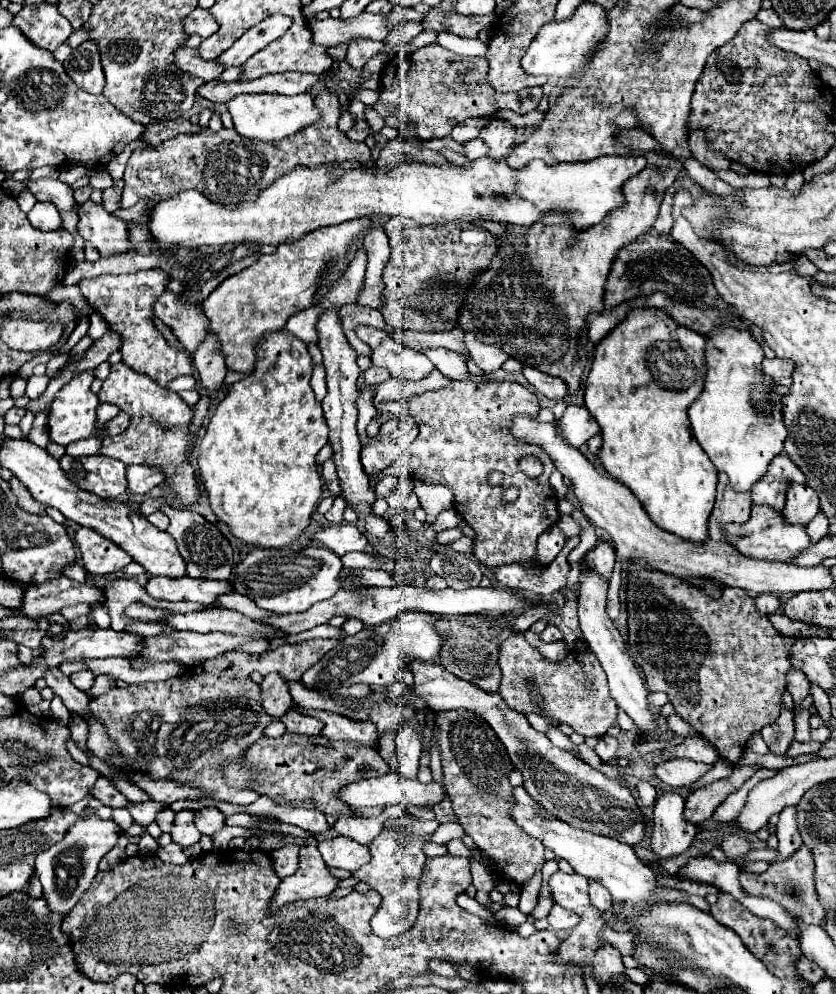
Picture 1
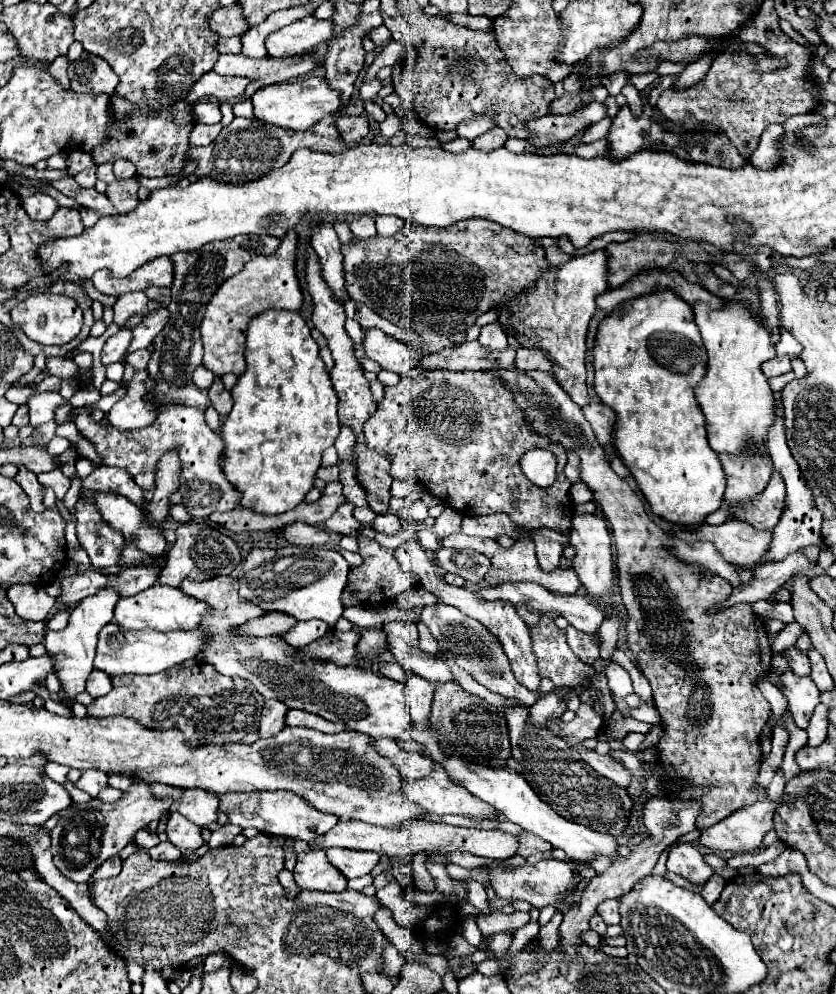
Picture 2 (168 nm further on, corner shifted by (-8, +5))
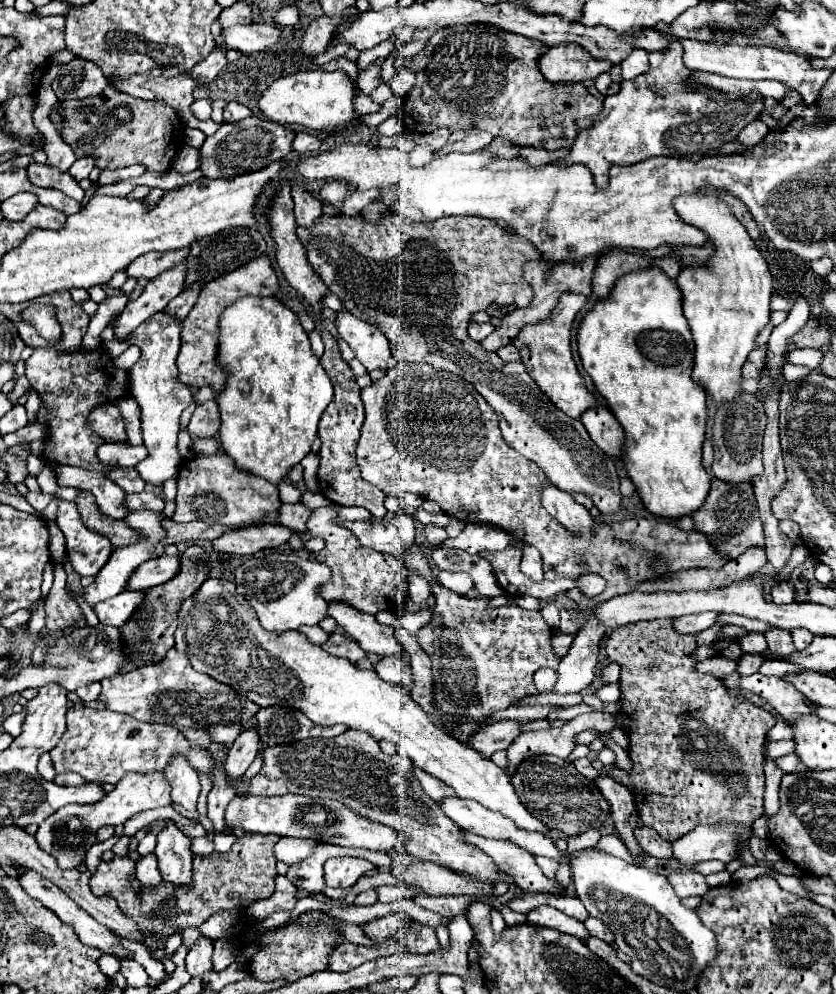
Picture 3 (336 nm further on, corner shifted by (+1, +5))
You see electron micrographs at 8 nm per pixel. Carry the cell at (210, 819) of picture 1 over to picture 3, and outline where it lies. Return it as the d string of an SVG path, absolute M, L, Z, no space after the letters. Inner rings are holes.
M174 756L174 760L170 760L170 768L166 768L164 776L168 778L170 786L172 786L172 800L178 802L184 810L194 812L196 804L198 804L198 796L200 796L200 782L198 782L198 774L186 764L186 760L182 760L182 756Z

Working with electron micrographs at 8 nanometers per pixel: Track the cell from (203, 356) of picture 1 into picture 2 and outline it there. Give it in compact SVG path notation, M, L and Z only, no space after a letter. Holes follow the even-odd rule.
M215 378L213 386L209 388L209 400L211 400L211 406L219 412L221 418L225 418L231 412L231 408L233 408L231 394L223 388L223 384L221 384L219 378Z

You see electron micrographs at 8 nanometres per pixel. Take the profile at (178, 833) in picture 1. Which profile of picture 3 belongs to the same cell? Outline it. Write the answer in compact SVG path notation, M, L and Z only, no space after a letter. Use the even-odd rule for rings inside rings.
M172 820L166 822L164 830L158 834L158 844L154 854L158 856L158 868L162 880L170 884L190 884L192 880L192 838L186 836Z

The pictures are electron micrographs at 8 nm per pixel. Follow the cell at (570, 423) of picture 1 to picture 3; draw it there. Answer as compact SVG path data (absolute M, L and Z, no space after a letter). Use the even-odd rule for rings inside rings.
M604 406L588 408L580 420L586 426L590 438L598 444L598 448L602 448L606 454L612 454L612 456L620 454L624 432L608 408Z

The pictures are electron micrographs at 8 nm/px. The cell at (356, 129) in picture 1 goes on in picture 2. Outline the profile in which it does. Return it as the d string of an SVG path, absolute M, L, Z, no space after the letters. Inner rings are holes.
M339 116L335 120L337 132L347 146L359 144L369 134L369 122L365 116Z

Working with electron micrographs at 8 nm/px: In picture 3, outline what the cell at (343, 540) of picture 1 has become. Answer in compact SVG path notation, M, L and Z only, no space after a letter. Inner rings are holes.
M258 524L242 530L230 530L218 540L212 540L212 544L220 552L250 556L264 548L278 548L282 544L288 544L292 534L294 530L280 524Z

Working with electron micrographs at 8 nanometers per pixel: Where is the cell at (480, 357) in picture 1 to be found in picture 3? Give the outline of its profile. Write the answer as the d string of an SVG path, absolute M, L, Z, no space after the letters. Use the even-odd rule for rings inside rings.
M472 322L470 326L468 326L468 334L470 334L470 338L472 340L476 340L476 342L480 342L480 340L484 340L488 334L492 334L494 332L494 326L488 322L488 324L476 324L476 322Z

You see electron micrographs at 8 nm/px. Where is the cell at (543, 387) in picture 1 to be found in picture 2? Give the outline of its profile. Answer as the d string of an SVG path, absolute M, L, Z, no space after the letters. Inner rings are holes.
M517 348L515 366L521 370L545 370L553 374L553 364L547 360L543 350L539 348Z

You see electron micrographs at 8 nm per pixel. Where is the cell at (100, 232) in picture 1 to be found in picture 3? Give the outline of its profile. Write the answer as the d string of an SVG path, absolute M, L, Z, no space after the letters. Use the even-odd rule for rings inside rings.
M32 162L26 172L28 172L30 182L36 186L56 188L60 192L66 192L70 198L74 198L78 202L84 200L84 190L66 172L60 172L48 164L36 164L36 162Z

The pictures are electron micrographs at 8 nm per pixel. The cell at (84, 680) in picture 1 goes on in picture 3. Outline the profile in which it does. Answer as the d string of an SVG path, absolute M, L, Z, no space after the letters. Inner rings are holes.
M94 682L94 684L88 684L88 686L82 686L76 690L76 694L80 696L82 702L92 702L98 698L98 692L100 692L100 682Z

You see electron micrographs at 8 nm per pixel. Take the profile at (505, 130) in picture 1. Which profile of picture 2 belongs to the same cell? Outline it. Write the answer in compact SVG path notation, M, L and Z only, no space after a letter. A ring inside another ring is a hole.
M495 126L495 128L487 130L485 134L481 134L479 138L475 138L475 140L473 140L473 148L489 152L489 150L501 148L501 146L505 144L505 140L507 140L507 134L505 134L499 126Z

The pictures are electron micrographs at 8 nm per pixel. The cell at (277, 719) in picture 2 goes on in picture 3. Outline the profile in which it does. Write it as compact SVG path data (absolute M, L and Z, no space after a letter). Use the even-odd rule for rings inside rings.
M252 726L234 740L234 744L228 752L226 770L230 772L230 776L234 776L234 778L244 776L248 766L254 762L258 748L260 748L260 734L258 734L258 728Z

